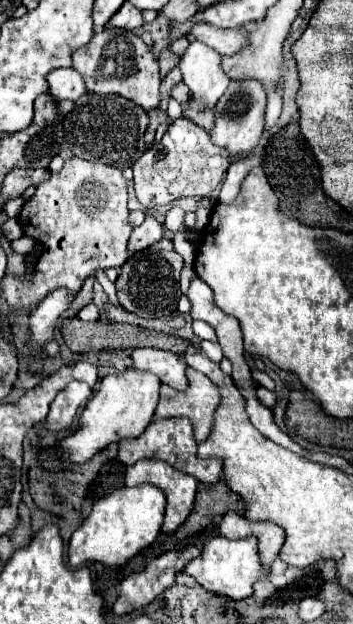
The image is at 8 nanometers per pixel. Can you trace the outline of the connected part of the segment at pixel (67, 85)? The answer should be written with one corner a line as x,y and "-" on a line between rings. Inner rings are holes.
71,67
69,69
55,69
45,79
49,83
47,93
55,101
63,101
63,99
75,101
85,93
85,83
83,83
81,75
77,75
77,71
71,71

